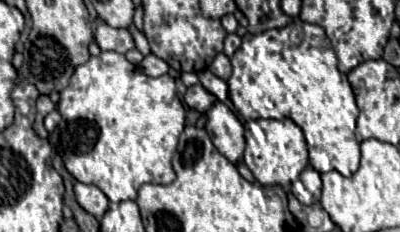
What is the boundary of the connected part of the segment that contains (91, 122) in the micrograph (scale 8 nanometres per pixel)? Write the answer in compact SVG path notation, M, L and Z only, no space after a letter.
M103 51L99 57L91 57L75 69L71 83L61 91L57 111L61 113L61 123L49 135L49 143L55 145L67 171L79 183L97 185L113 205L135 199L139 187L145 183L171 183L175 179L171 157L185 127L185 109L177 97L175 81L169 75L147 77L125 55Z

